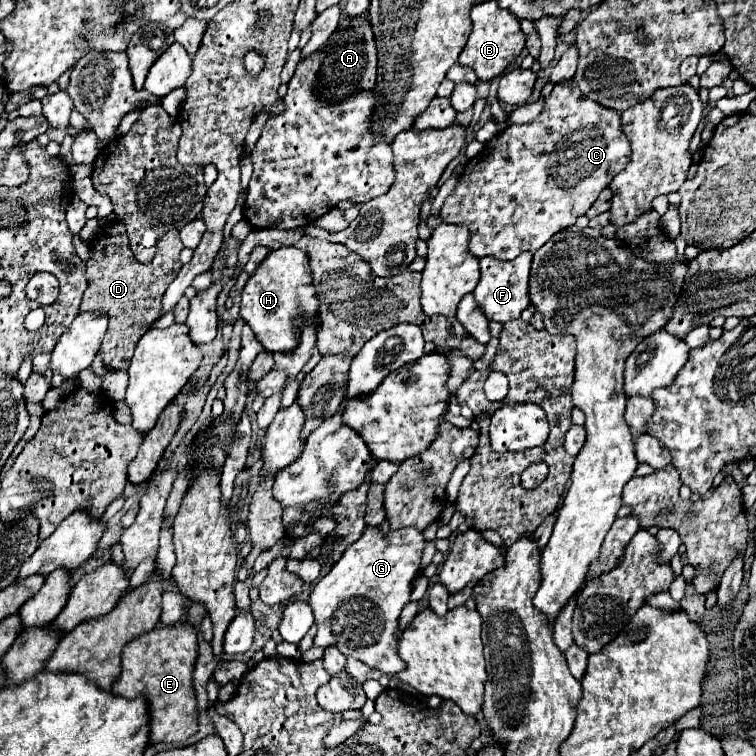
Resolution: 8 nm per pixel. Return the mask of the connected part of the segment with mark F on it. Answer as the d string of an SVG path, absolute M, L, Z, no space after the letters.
M527 250L523 254L519 254L515 260L495 260L493 256L485 256L479 260L481 266L481 280L475 288L475 300L479 304L479 308L483 310L483 314L489 320L501 322L505 324L507 320L515 320L521 316L521 312L525 308L529 308L531 300L529 300L529 270L531 270L531 260L533 260L533 252Z

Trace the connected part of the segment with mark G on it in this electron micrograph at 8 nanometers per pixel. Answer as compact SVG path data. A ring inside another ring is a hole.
M387 520L379 526L367 526L363 536L349 544L333 568L319 578L309 594L309 606L315 616L317 634L313 646L335 646L347 658L365 662L383 674L401 672L405 668L397 654L399 614L409 602L413 580L421 568L421 552L425 538L415 528L391 532Z

